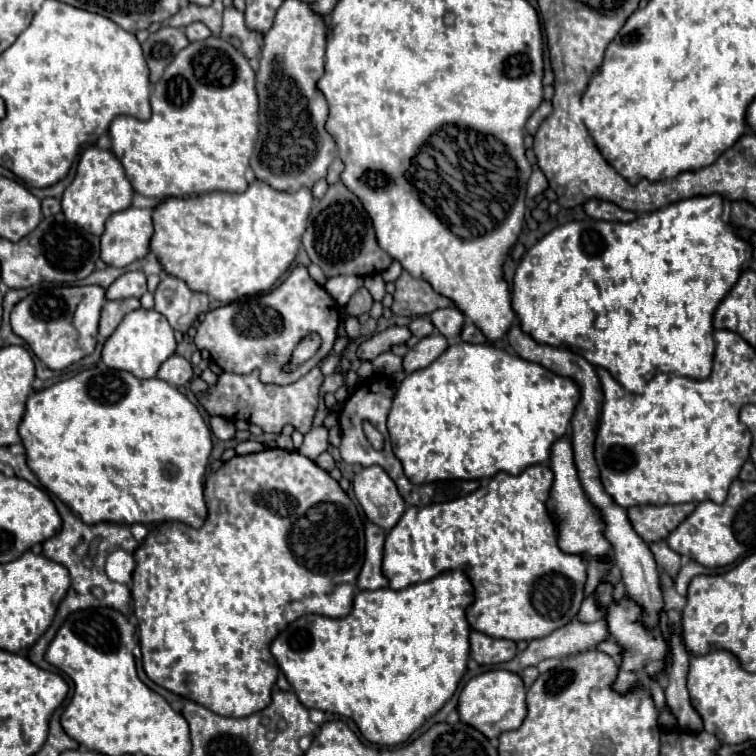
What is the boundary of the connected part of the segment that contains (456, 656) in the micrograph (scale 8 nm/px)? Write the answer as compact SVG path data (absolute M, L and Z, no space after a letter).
M462 569L444 571L430 581L400 591L390 587L360 591L354 597L354 607L348 617L328 619L304 615L292 621L272 641L270 651L304 707L352 719L370 743L398 745L454 695L468 661L470 625L466 621L466 607L472 603L472 597L472 583Z

